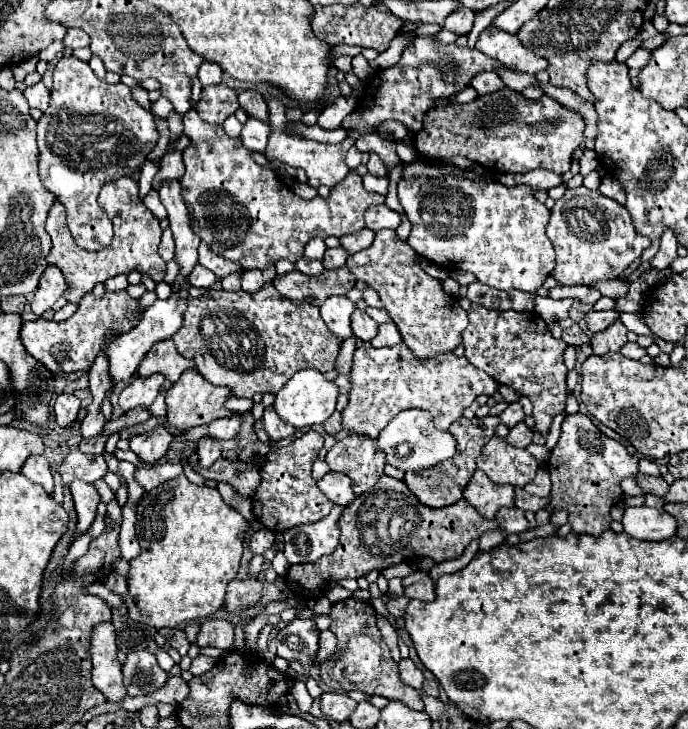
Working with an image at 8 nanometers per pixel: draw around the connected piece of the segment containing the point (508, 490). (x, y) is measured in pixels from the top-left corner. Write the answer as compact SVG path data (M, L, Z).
M476 470L464 488L464 498L484 516L494 518L498 508L514 506L514 486L494 484L482 470Z

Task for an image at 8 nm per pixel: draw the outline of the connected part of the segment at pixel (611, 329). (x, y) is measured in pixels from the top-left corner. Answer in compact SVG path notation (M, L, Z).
M616 320L606 330L594 334L590 340L594 354L602 356L606 352L618 352L626 344L626 332L628 332L626 326L620 320Z

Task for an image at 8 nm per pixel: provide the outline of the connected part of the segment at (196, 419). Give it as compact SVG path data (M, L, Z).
M190 368L186 370L178 382L174 382L174 386L166 392L166 406L168 406L168 422L176 428L176 430L190 430L194 426L204 426L210 424L216 418L224 418L230 416L230 410L226 410L226 400L230 398L230 388L228 386L214 386L210 384L206 378L202 378L198 374L198 370Z

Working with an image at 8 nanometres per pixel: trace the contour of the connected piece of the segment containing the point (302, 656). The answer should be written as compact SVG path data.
M296 618L276 634L276 654L284 660L300 660L308 672L312 666L312 656L318 650L318 634L320 632L316 630L312 620Z

